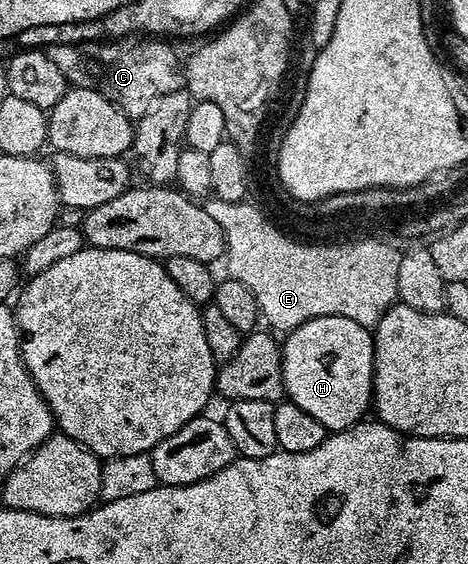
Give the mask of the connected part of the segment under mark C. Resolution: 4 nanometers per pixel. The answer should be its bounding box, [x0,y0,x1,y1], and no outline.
[45,36,184,120]

